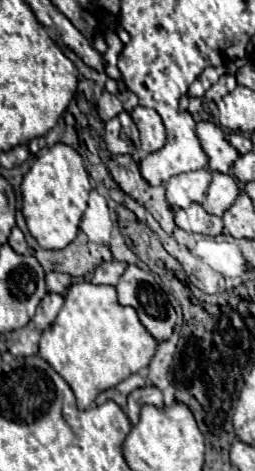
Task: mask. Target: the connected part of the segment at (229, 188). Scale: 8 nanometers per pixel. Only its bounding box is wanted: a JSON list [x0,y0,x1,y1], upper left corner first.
[203,174,239,216]

